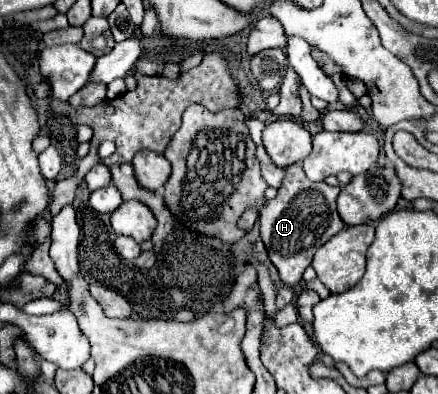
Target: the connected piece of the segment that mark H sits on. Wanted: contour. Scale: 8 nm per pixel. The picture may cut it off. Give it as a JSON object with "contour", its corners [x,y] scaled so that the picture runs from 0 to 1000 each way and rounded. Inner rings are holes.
{"contour":[[[669,416],[655,426],[632,497],[610,508],[610,518],[596,528],[596,604],[610,629],[614,660],[637,685],[651,726],[674,731],[687,716],[696,680],[710,670],[724,629],[733,629],[756,599],[788,579],[788,563],[769,538],[774,482],[774,472],[747,472],[742,462],[701,457],[692,426],[683,416]]]}

